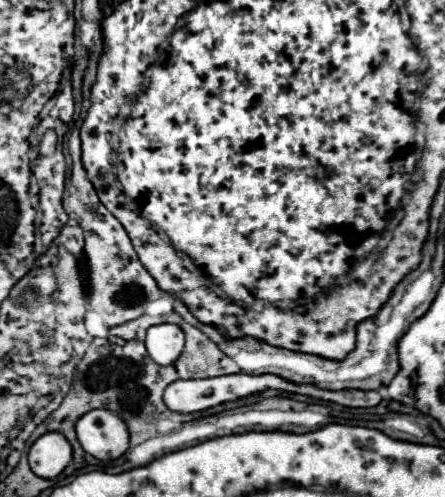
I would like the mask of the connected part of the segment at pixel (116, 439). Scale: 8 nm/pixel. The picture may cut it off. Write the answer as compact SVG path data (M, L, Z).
M102 408L86 412L76 422L76 434L84 452L98 460L116 460L128 450L126 424Z

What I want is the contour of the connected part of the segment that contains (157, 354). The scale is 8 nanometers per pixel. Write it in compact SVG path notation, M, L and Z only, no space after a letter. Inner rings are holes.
M174 324L152 326L146 336L146 350L156 364L170 366L184 350L184 332Z

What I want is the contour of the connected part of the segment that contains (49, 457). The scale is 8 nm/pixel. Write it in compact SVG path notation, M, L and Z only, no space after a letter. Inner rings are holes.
M48 432L32 444L28 462L36 476L56 478L72 462L72 446L60 432Z

